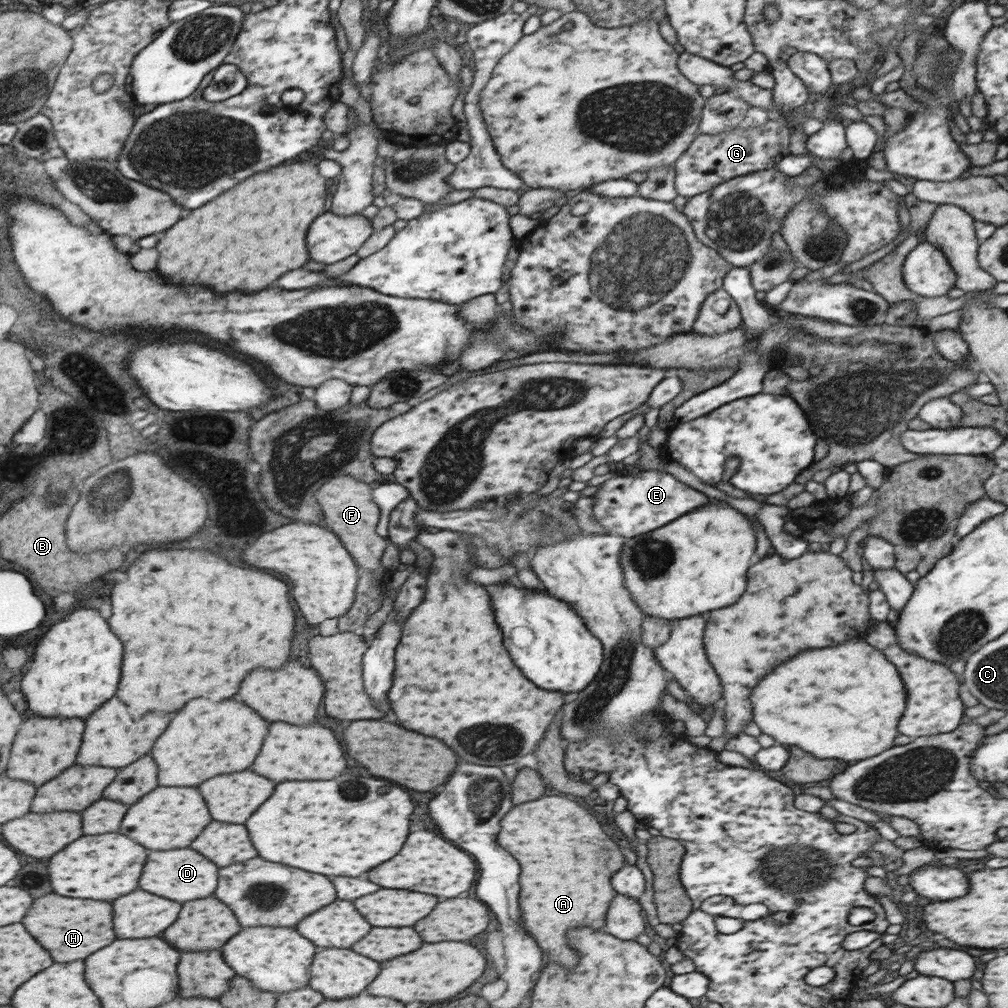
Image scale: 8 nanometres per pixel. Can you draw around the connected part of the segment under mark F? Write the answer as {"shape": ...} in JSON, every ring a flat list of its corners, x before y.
{"shape":[[352,475,335,476,328,479,322,488,314,494,316,502,320,504,324,512,326,524,336,532,344,544,344,548,356,558,360,568,380,574,385,571,381,558,386,546,391,544,388,539,382,538,376,533,376,527,381,517,380,507,374,502,373,489,364,481,358,480]]}

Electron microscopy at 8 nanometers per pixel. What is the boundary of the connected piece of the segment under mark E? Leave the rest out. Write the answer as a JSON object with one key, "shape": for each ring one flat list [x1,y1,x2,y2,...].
{"shape":[[640,470,635,476,621,474,612,477,601,484,598,492,591,497,594,499,592,518,609,534,620,535,625,539,656,530,708,502,708,498,698,490,692,490,674,476,657,470]]}

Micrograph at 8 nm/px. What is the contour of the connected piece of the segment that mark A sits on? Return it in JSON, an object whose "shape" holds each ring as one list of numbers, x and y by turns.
{"shape":[[546,796,540,800,532,800,526,804,514,806,502,820,500,820,500,834,498,844,508,850,520,864,520,912,524,928,538,940,544,954,554,962,560,962,566,968,574,968,578,964,578,954,570,950,566,942,566,932,578,926,590,926,600,930,604,926,604,914,610,906,610,900,616,896,616,890,610,886,610,878,627,863,620,847,610,840,600,828,600,822,588,814,588,810,580,808,576,802,560,796]]}

